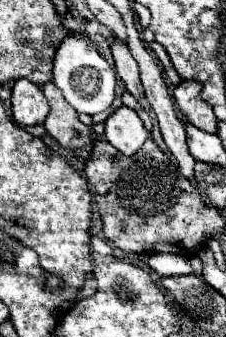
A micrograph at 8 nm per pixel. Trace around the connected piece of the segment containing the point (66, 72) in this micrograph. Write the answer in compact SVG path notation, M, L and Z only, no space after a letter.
M69 35L69 37L65 37L65 41L61 43L61 47L55 53L53 83L59 87L65 101L77 113L97 115L97 113L103 113L111 107L111 103L115 99L117 77L115 77L113 67L97 53L97 49L89 41Z

